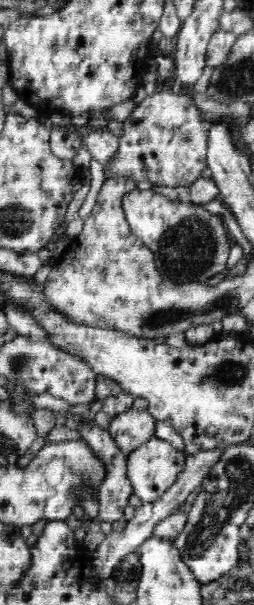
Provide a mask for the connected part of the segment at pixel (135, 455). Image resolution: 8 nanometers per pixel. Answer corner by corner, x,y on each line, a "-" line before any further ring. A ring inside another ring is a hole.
157,435
136,447
126,455
126,474
132,487
132,493
143,502
155,501
175,481
183,467
187,454
175,449
168,441

